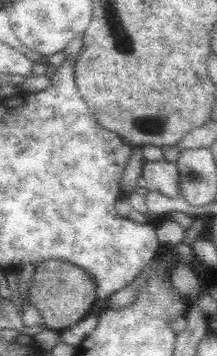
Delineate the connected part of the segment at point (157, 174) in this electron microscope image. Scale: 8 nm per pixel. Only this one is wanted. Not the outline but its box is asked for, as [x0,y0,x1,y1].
[142,161,180,199]

